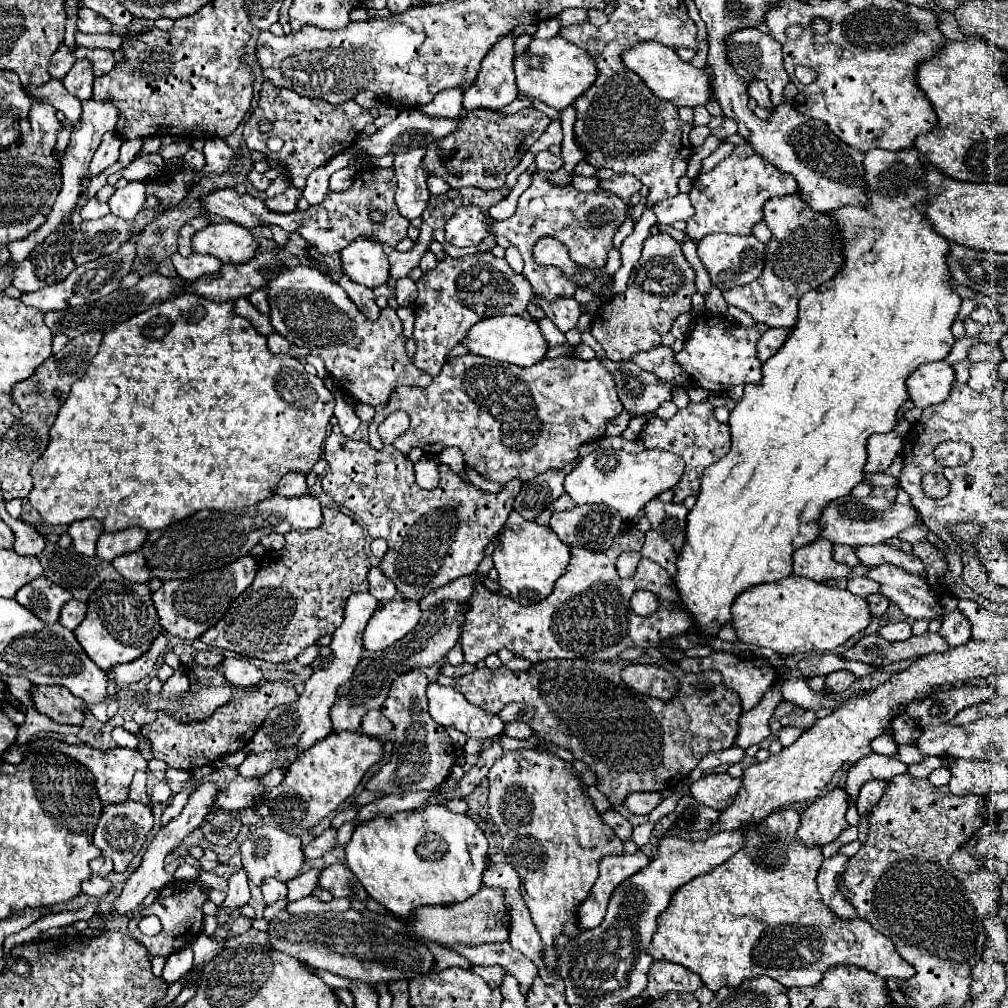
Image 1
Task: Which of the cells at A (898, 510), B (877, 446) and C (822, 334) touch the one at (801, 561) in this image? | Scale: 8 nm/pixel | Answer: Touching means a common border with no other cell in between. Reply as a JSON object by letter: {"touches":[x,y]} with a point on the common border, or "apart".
{"A":{"touches":[826,539]},"B":"apart","C":{"touches":[799,548]}}

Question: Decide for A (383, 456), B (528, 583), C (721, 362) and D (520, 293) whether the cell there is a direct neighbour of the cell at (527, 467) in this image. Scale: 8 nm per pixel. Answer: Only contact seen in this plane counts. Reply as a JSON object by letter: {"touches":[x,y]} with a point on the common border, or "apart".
{"A":{"touches":[374,447]},"B":"apart","C":"apart","D":{"touches":[441,366]}}

